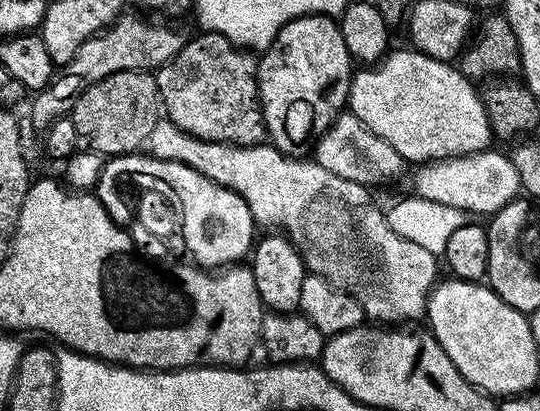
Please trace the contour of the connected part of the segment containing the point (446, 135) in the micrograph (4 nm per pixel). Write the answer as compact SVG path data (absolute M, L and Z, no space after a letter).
M390 50L379 65L354 74L347 104L351 114L413 165L486 150L491 140L489 118L476 86L452 62L408 50Z

